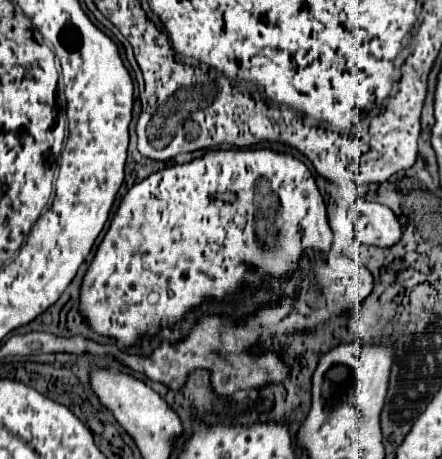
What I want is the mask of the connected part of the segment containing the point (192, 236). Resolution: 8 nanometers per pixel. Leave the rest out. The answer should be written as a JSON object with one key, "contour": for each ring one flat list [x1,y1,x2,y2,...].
{"contour":[[267,147,207,151,203,157,197,157,189,163,171,165,167,169,161,169,161,171,149,175,147,179,143,179,141,183,137,183,135,187,129,189,129,193,121,201,121,205,119,205,113,221,111,221,111,227,109,227,107,235,103,237,103,241,101,241,97,253,95,253,95,259,91,261,89,271,83,279,81,313,85,315,85,319,91,323,91,327,97,333,115,337,115,340,120,342,121,346,129,348,141,343,145,335,146,337,155,337,155,335,158,337,165,323,181,321,185,311,189,311,195,305,201,305,207,297,215,297,215,299,231,297,231,295,235,295,235,291,239,289,239,285,243,281,257,285,267,275,285,277,289,271,293,271,297,267,297,259,305,249,327,251,329,247,331,247,331,229,329,229,329,223,327,223,325,201,323,201,323,197,317,189,313,173,309,171,309,167,301,159,297,159,289,153,279,153,279,151,267,149]]}

